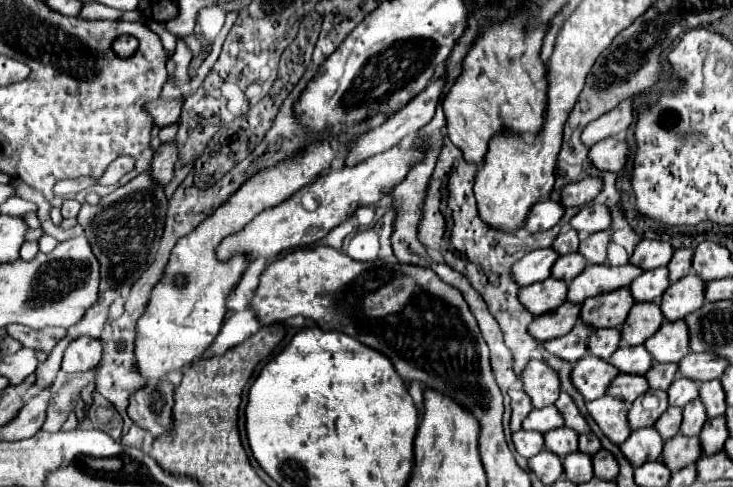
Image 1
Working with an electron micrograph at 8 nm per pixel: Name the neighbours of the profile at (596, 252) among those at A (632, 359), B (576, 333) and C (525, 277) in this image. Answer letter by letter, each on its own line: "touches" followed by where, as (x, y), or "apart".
A: apart
B: apart
C: apart

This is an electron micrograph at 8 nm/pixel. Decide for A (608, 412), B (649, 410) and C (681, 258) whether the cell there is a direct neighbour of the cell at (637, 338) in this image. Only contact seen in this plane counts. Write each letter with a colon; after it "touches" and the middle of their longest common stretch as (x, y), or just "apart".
A: apart
B: apart
C: apart

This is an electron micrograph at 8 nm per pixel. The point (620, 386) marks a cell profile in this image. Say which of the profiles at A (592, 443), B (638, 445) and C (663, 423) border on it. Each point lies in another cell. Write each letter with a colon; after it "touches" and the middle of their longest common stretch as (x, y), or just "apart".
A: apart
B: apart
C: apart

